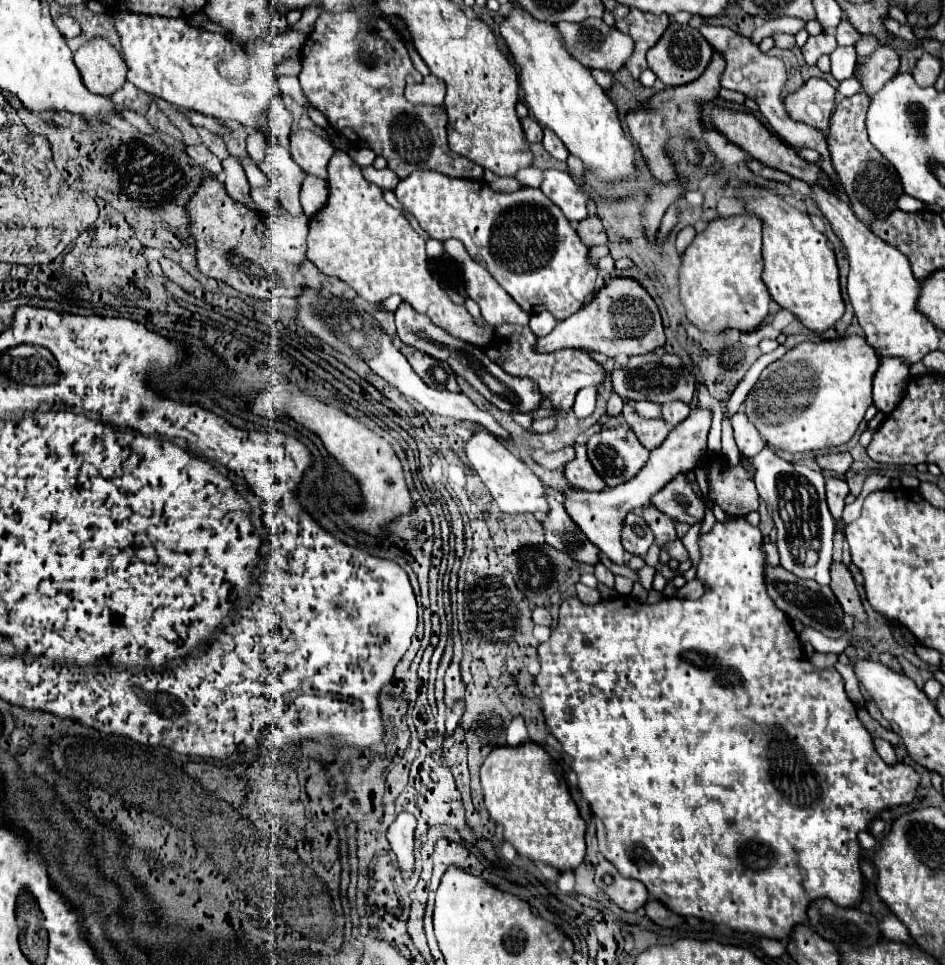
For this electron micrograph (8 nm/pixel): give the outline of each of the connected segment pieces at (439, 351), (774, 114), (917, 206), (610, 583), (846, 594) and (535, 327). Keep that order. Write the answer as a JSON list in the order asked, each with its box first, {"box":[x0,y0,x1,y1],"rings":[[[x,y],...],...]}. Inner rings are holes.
[{"box":[396,302,542,414],"rings":[[[402,302],[398,306],[398,310],[396,310],[396,330],[398,330],[398,338],[404,344],[414,346],[416,350],[426,352],[428,356],[432,356],[436,360],[448,362],[448,366],[458,376],[466,378],[496,408],[500,408],[504,412],[534,414],[542,406],[542,392],[538,392],[538,386],[532,380],[510,376],[498,364],[494,364],[480,346],[474,346],[474,344],[468,344],[468,342],[464,342],[460,338],[450,336],[448,332],[444,332],[442,328],[438,328],[428,316],[414,312],[414,308],[410,304],[406,304],[406,302]]]},{"box":[698,24,836,182],"rings":[[[700,24],[698,28],[702,32],[702,36],[710,42],[712,48],[718,48],[718,52],[724,54],[726,58],[726,70],[720,78],[720,84],[722,88],[728,88],[728,90],[738,90],[742,92],[746,98],[752,98],[756,100],[756,104],[760,106],[760,112],[762,116],[768,120],[768,124],[774,128],[774,132],[784,140],[788,142],[790,146],[804,146],[804,148],[814,148],[822,154],[822,160],[820,160],[820,168],[824,172],[828,172],[828,176],[836,182],[836,174],[834,174],[834,168],[832,168],[832,162],[830,162],[830,156],[828,156],[828,148],[826,148],[826,140],[822,136],[820,130],[808,126],[808,124],[802,124],[802,122],[794,122],[792,118],[788,118],[786,110],[784,110],[784,98],[782,98],[782,90],[784,90],[784,84],[786,84],[786,68],[784,68],[784,62],[780,58],[774,58],[774,56],[768,56],[764,52],[758,50],[756,44],[750,42],[750,38],[744,38],[744,36],[738,36],[736,32],[732,32],[730,28],[722,28],[722,26],[706,26],[706,24]]]},{"box":[898,194,924,212],"rings":[[[902,194],[902,196],[898,198],[898,208],[900,208],[900,210],[906,210],[906,212],[916,212],[916,210],[922,210],[924,204],[920,204],[918,200]]]},{"box":[594,564,614,588],"rings":[[[598,564],[594,574],[596,574],[598,582],[602,582],[602,584],[604,584],[604,586],[608,586],[608,588],[614,588],[614,574],[612,574],[604,564]]]},{"box":[830,561,866,622],"rings":[[[833,561],[830,566],[830,574],[832,574],[830,588],[832,588],[834,596],[838,598],[838,602],[842,604],[844,612],[854,616],[860,622],[866,622],[866,614],[864,614],[864,608],[862,608],[862,602],[860,602],[860,596],[858,596],[850,570],[844,564]]]},{"box":[529,311,557,337],"rings":[[[548,311],[532,314],[529,326],[537,337],[547,336],[556,326],[557,320]]]}]

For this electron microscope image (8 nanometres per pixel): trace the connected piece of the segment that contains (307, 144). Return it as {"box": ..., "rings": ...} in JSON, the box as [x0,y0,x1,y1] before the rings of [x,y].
{"box":[290,130,334,180],"rings":[[[294,130],[290,136],[290,154],[306,174],[326,180],[326,166],[334,154],[334,146],[310,130]]]}

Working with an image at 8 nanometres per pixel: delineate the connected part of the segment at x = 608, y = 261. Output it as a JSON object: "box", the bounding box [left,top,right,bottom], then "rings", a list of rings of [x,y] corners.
{"box":[596,253,614,290],"rings":[[[610,253],[606,255],[606,258],[600,258],[598,270],[600,270],[600,278],[598,278],[598,282],[596,282],[596,290],[600,290],[600,288],[606,284],[606,276],[614,270],[614,260]]]}

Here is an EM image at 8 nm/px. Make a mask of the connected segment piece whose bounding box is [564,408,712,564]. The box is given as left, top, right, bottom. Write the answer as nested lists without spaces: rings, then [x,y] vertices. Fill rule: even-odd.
[[[702,408],[692,410],[692,414],[682,424],[672,428],[664,444],[650,452],[646,466],[626,484],[610,490],[602,490],[602,492],[586,492],[578,488],[568,488],[564,492],[564,498],[566,498],[564,508],[570,514],[570,518],[578,524],[578,528],[586,534],[586,538],[600,548],[600,552],[610,556],[612,562],[624,564],[624,548],[620,542],[620,534],[622,534],[622,524],[626,520],[626,514],[632,510],[642,510],[646,506],[652,506],[652,496],[656,492],[660,492],[676,474],[684,474],[696,468],[696,464],[702,460],[702,456],[706,454],[706,436],[712,420],[710,416],[712,414],[708,410],[702,410]]]

